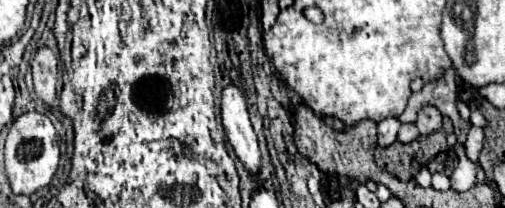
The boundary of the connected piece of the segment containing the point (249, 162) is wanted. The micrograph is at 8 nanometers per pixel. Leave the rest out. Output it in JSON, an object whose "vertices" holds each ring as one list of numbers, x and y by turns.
{"vertices":[[228,84,222,90,220,108,222,108,222,124,236,156,244,162,244,166,250,172,256,172,260,164,260,150,252,124,248,120,246,100,236,84]]}

